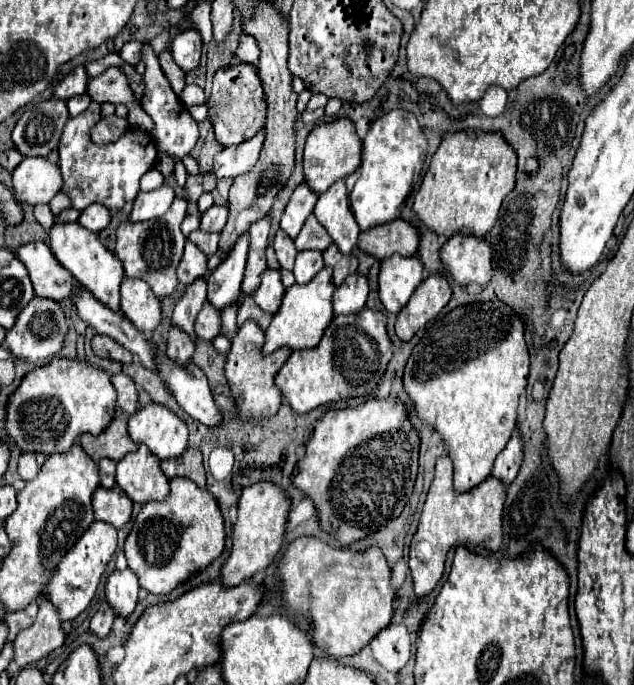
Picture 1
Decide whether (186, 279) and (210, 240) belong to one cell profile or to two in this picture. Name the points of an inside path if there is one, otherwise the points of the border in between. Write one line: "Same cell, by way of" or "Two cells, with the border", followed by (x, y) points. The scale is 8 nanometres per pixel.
Two cells, with the border (187, 240), (192, 241), (192, 243), (194, 243), (194, 245), (196, 245), (196, 247), (200, 249), (200, 251), (203, 251), (207, 256), (209, 256)

